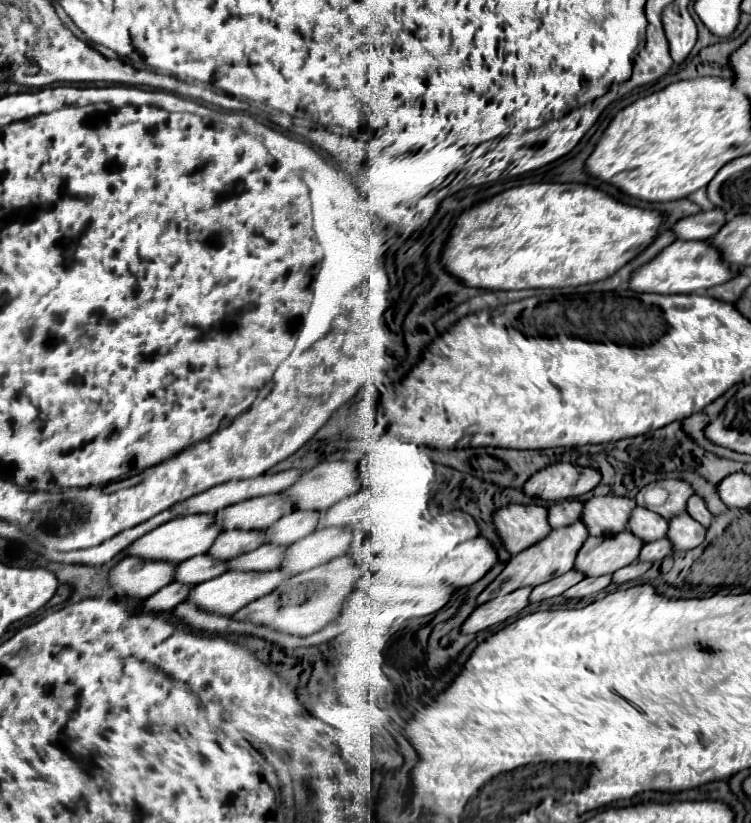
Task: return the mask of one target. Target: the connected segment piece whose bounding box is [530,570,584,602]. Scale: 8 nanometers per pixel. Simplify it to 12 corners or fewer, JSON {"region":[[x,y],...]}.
{"region":[[576,570],[552,578],[530,592],[530,602],[560,596],[584,576]]}

